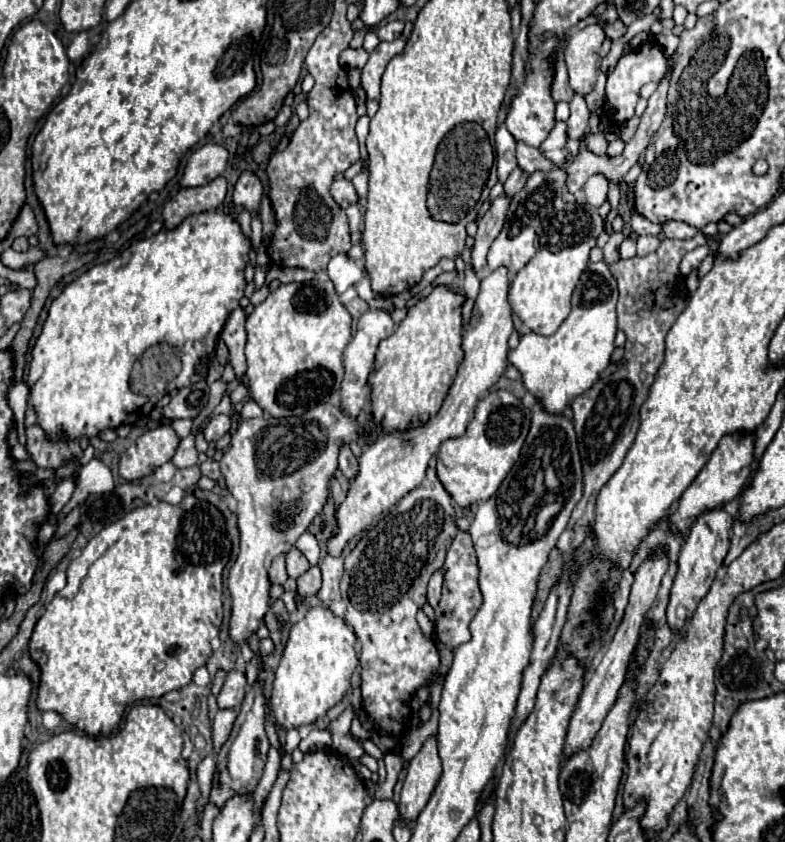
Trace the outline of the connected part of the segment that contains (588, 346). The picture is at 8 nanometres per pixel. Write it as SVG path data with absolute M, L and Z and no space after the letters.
M588 262L572 294L572 310L552 336L526 332L516 350L508 354L510 364L522 372L522 380L548 412L562 412L576 396L592 388L600 372L610 364L616 336L616 280L606 262Z

